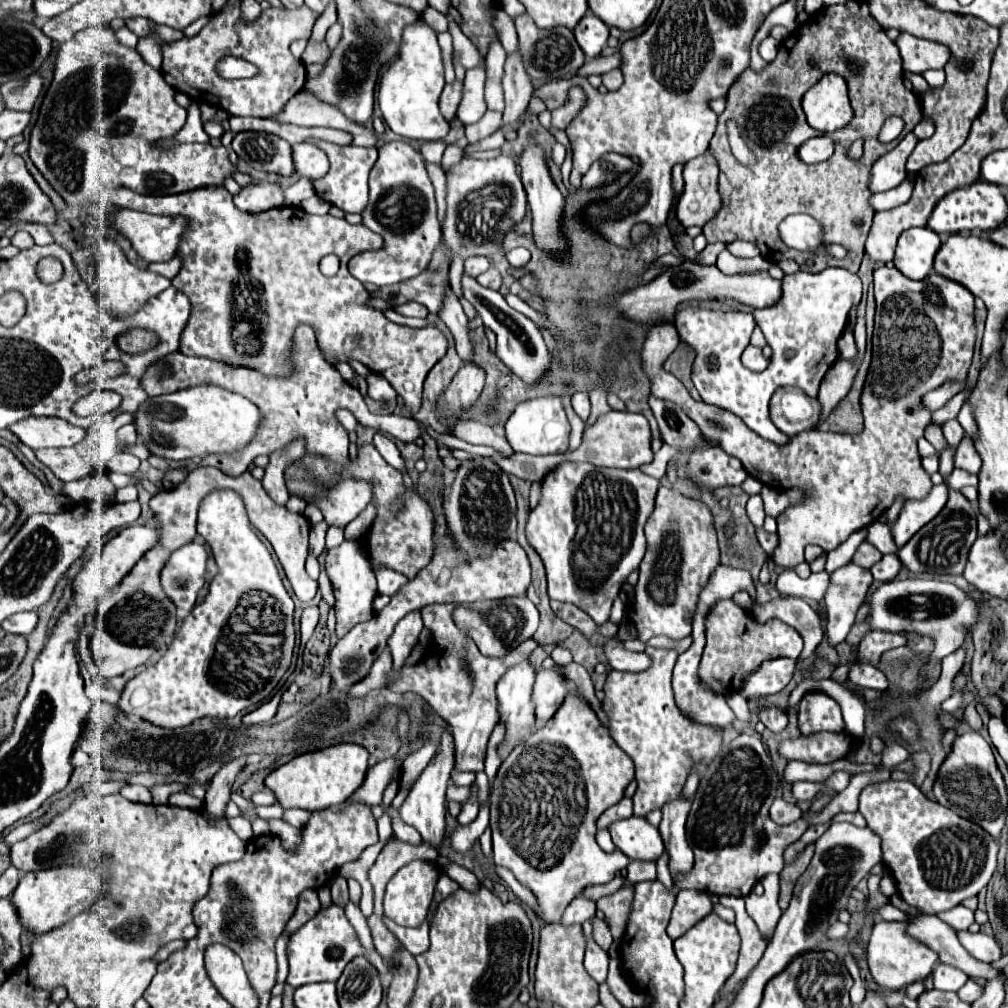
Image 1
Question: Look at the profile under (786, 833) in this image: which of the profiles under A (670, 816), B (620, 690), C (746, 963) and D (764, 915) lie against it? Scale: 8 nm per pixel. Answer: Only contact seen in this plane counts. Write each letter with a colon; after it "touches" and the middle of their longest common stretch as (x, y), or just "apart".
A: touches (689, 846)
B: touches (717, 755)
C: touches (731, 895)
D: touches (768, 874)

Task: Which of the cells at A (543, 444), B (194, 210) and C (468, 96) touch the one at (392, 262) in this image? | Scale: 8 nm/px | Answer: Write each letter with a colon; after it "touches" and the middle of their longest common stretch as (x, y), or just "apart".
A: apart
B: touches (364, 250)
C: apart

